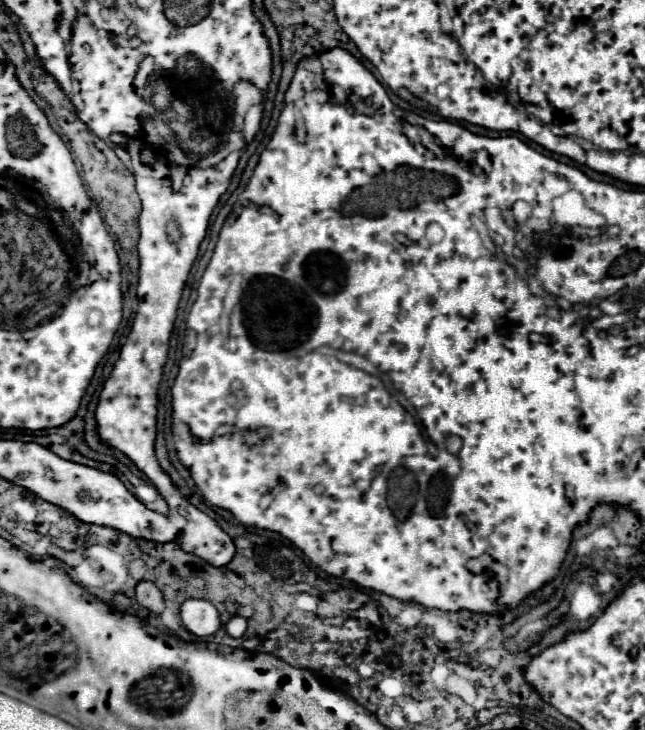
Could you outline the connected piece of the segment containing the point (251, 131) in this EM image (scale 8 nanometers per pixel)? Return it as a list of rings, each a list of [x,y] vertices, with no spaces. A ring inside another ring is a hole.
[[[259,104],[255,106],[255,108],[251,108],[251,110],[247,112],[247,116],[244,118],[241,133],[247,143],[253,142],[255,134],[257,134],[259,128],[261,128],[262,112],[263,105]]]

